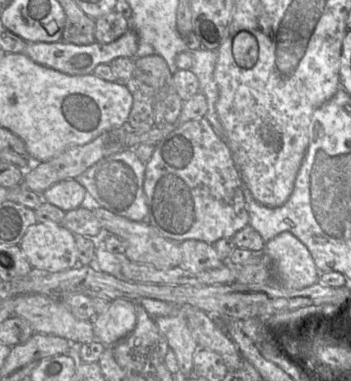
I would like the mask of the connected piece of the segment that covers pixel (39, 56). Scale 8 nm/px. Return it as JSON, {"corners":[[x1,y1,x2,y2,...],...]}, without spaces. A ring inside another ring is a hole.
{"corners":[[130,28,117,40,102,44,94,42,89,45,75,45,72,43,59,42,27,42,24,54,37,64,52,68,67,75,88,75,92,74,99,64,110,64,119,57,128,57,134,59,138,50,138,36]]}

